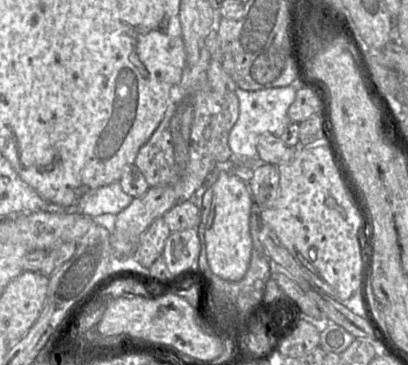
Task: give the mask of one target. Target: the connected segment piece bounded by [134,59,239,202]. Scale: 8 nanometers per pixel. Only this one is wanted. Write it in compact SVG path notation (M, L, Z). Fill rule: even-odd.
M211 59L206 74L201 75L191 71L186 65L180 82L170 90L163 119L149 140L139 149L134 161L150 187L173 186L178 202L192 200L207 174L219 163L230 159L232 152L228 145L228 137L239 116L239 101L235 90L236 84L225 72L221 62Z

